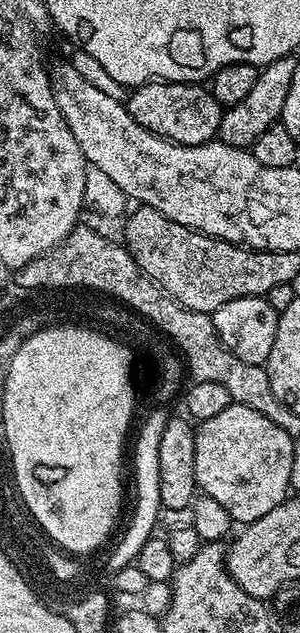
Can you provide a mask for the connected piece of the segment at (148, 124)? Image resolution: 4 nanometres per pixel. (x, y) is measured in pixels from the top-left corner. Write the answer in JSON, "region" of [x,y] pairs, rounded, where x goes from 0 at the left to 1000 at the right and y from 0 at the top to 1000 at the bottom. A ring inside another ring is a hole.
{"region":[[[483,130],[443,144],[437,155],[417,156],[420,175],[443,183],[453,196],[493,202],[563,224],[597,224],[617,231],[660,231],[697,224],[723,213],[740,188],[743,169],[683,134],[640,130]]]}

